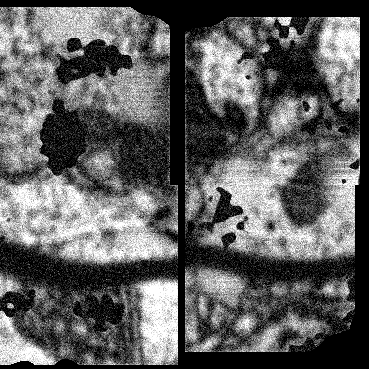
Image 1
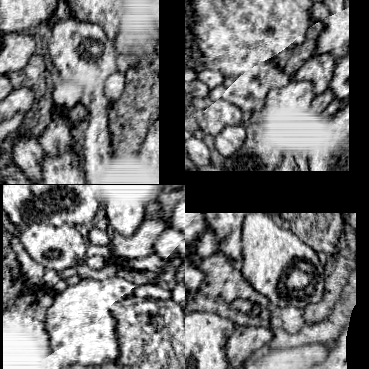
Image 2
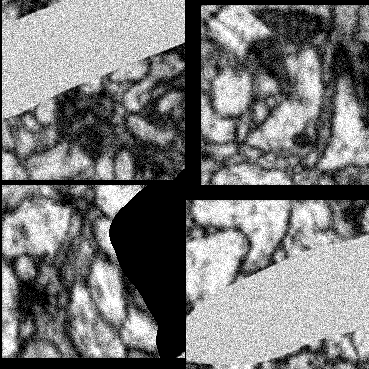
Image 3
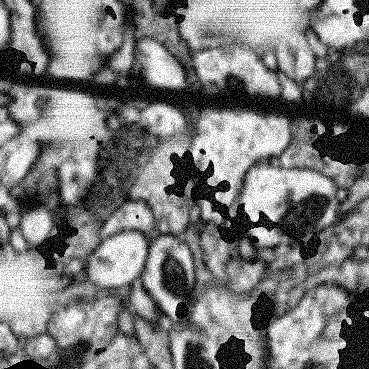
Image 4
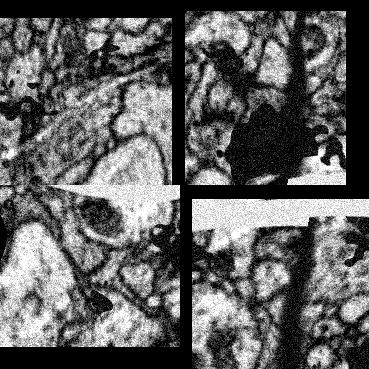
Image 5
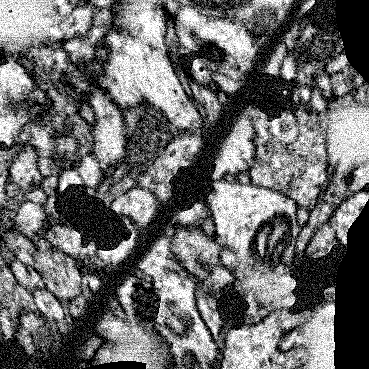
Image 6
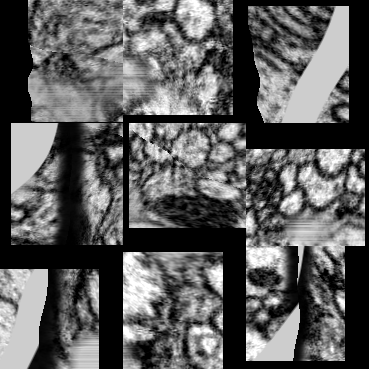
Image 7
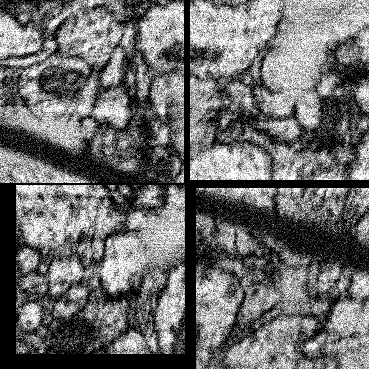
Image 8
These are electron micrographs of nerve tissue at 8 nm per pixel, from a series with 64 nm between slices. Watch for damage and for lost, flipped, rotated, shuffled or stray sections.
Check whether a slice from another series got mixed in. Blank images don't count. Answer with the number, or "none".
1

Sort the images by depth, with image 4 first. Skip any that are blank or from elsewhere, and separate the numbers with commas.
4, 6, 3, 7, 2, 8, 5

